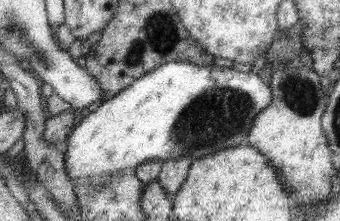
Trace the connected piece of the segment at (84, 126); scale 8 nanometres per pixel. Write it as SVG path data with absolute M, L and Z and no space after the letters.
M183 60L163 63L141 75L116 96L102 101L96 110L80 119L67 135L67 143L61 150L65 172L73 183L100 187L113 172L135 169L145 160L164 162L179 157L196 160L229 147L245 146L253 118L271 101L272 89L263 74L237 73L233 69L217 69L213 64L199 66Z

